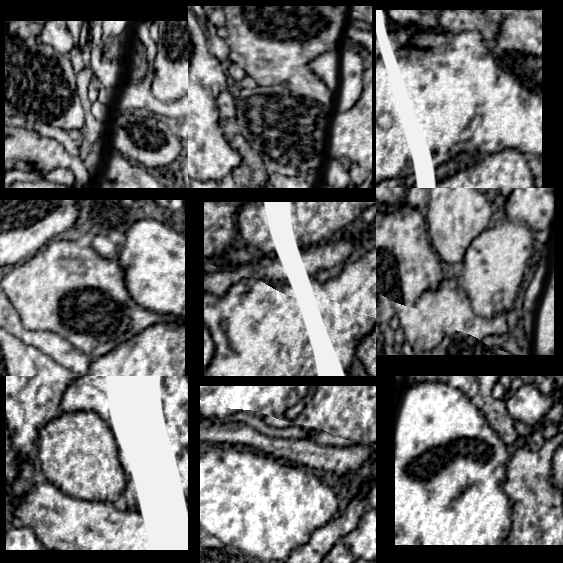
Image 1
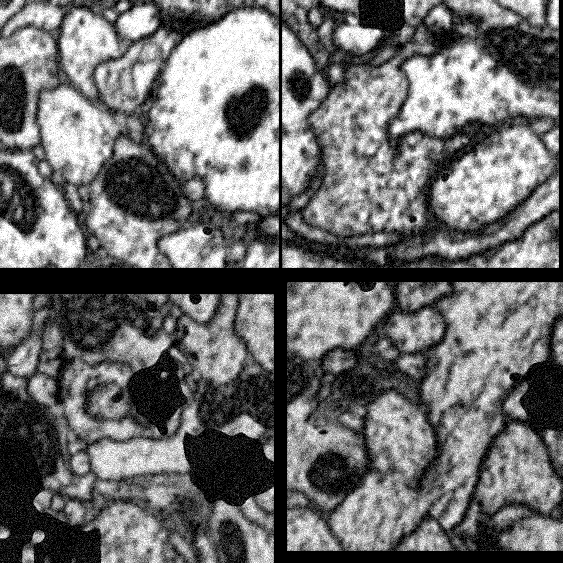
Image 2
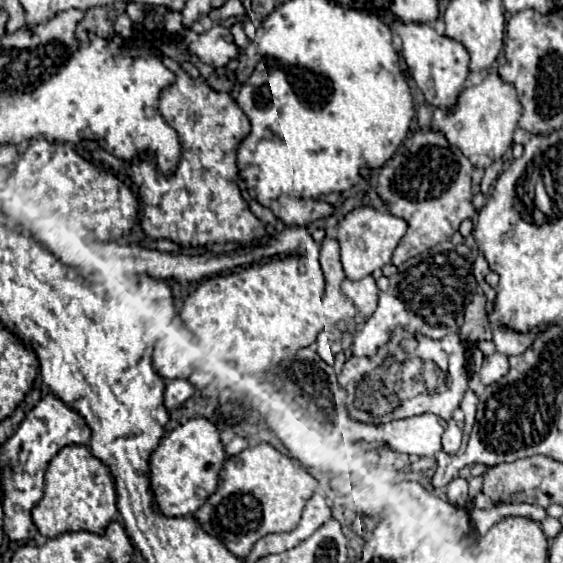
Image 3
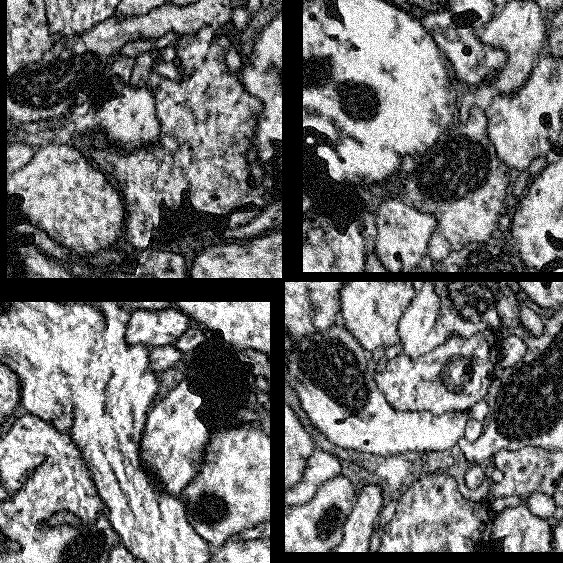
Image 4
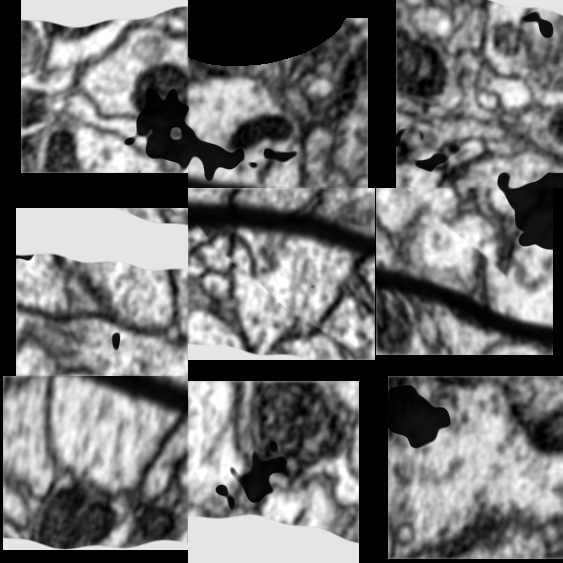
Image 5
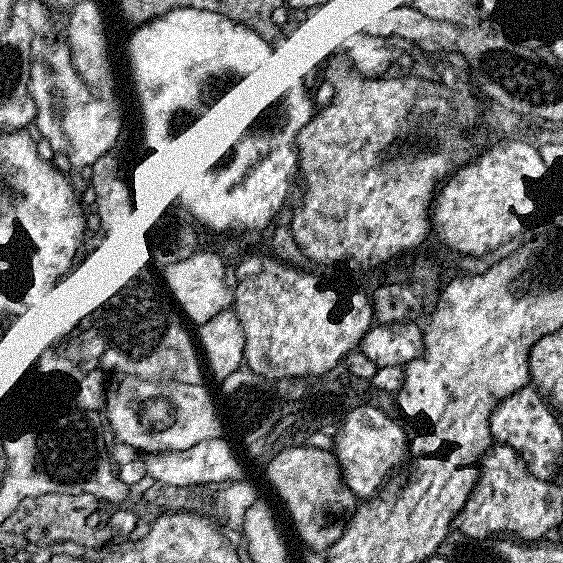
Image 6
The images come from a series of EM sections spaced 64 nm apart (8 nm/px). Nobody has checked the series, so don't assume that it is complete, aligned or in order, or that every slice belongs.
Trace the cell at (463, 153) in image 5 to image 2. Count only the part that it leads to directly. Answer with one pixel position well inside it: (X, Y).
(73, 510)

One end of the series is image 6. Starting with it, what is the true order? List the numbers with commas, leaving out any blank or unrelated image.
6, 4, 2, 3, 1, 5

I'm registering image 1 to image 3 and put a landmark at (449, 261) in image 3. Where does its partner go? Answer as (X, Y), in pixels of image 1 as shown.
(264, 103)

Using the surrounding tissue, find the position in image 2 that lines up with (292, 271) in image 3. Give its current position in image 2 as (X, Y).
(273, 261)

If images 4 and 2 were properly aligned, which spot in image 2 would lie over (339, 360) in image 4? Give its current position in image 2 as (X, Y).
(253, 395)

